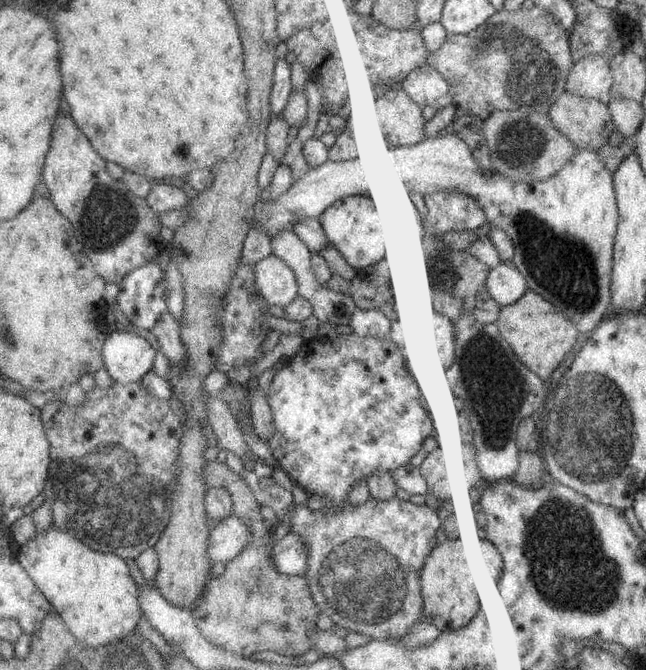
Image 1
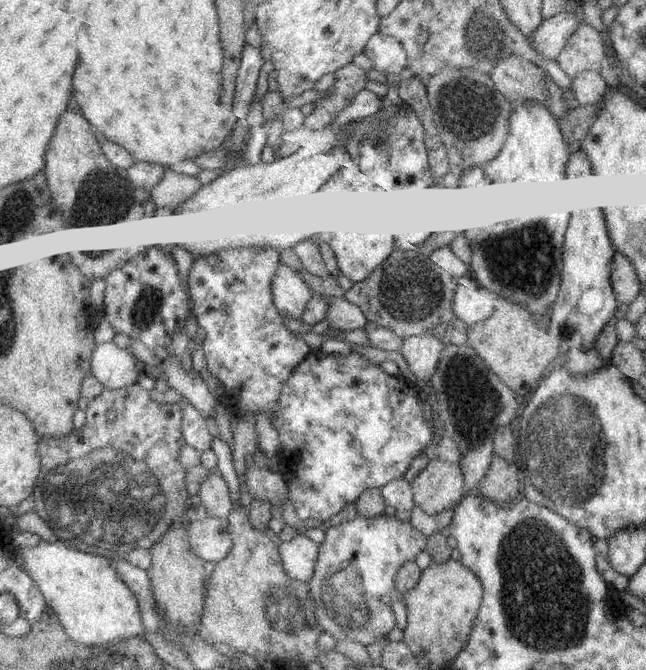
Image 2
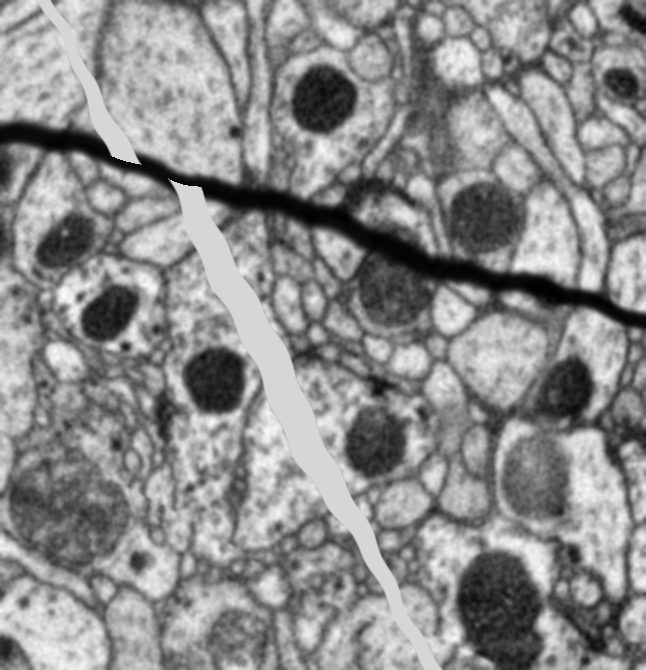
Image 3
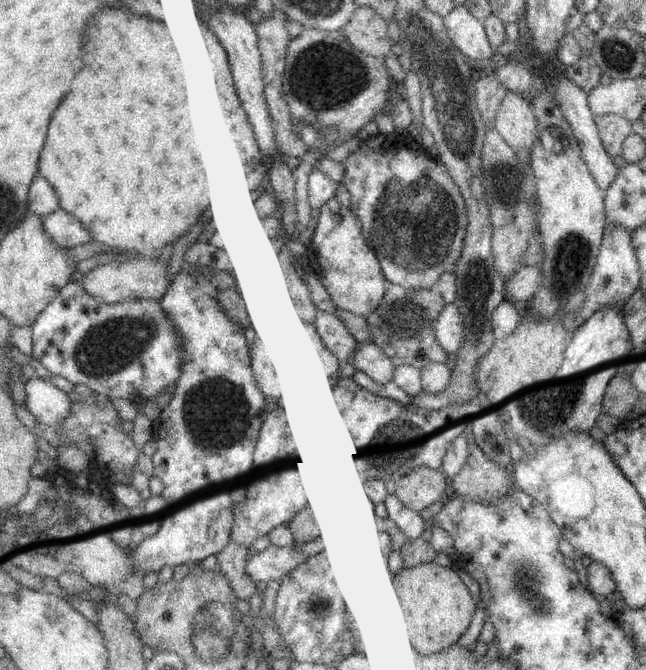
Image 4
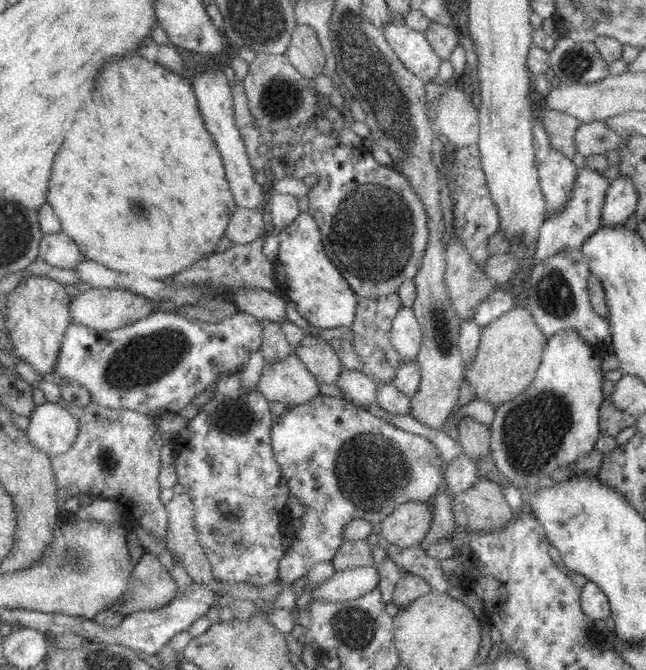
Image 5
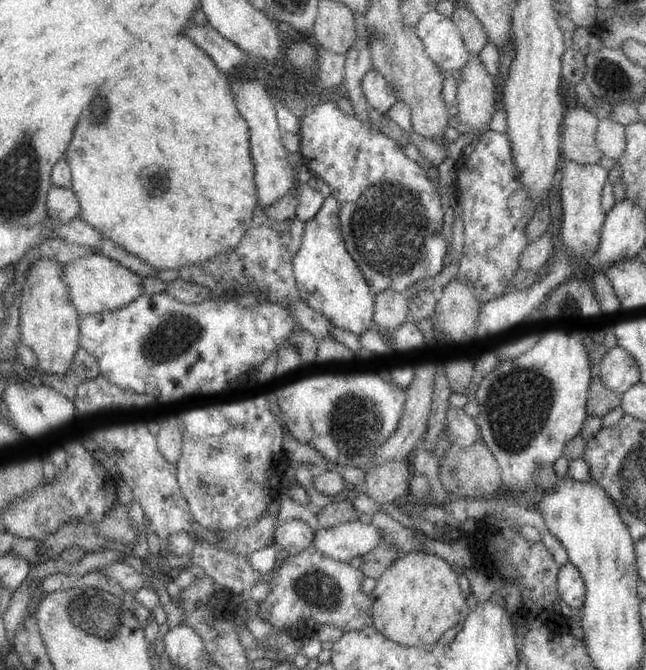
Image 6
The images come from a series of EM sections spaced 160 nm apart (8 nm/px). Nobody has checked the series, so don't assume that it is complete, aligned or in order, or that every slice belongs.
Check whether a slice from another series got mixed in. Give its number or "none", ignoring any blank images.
none

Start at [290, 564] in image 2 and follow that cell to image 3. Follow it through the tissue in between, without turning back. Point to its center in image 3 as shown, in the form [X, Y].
[271, 589]

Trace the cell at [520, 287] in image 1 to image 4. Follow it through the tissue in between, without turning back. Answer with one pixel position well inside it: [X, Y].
[449, 330]

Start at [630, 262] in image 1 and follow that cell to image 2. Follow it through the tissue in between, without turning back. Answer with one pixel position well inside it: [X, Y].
[585, 301]

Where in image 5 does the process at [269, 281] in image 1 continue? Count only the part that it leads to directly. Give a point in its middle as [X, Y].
[288, 382]

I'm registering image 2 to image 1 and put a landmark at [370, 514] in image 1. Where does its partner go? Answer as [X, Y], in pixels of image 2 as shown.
[363, 529]

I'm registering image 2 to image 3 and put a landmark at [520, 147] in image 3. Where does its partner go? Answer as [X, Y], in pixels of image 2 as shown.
[496, 37]

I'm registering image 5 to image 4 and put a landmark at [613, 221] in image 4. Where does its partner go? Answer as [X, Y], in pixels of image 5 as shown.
[559, 222]

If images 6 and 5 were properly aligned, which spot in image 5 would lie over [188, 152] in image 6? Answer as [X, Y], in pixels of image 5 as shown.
[167, 176]

